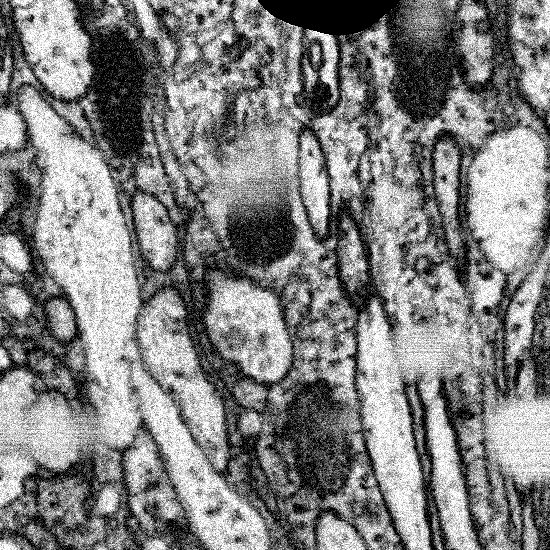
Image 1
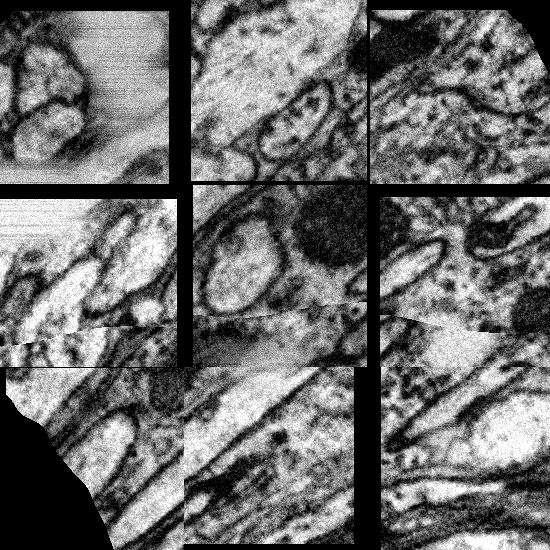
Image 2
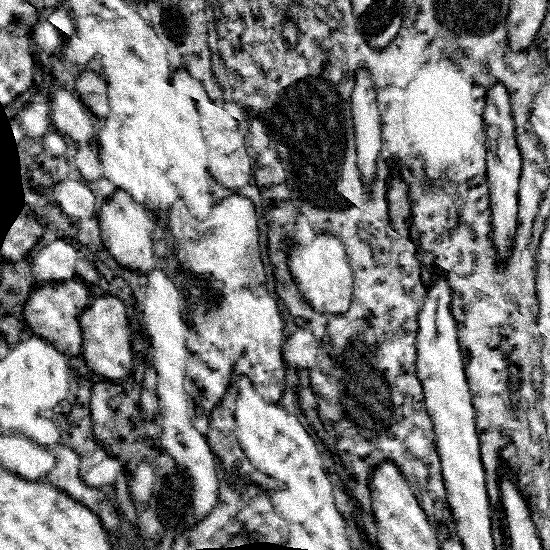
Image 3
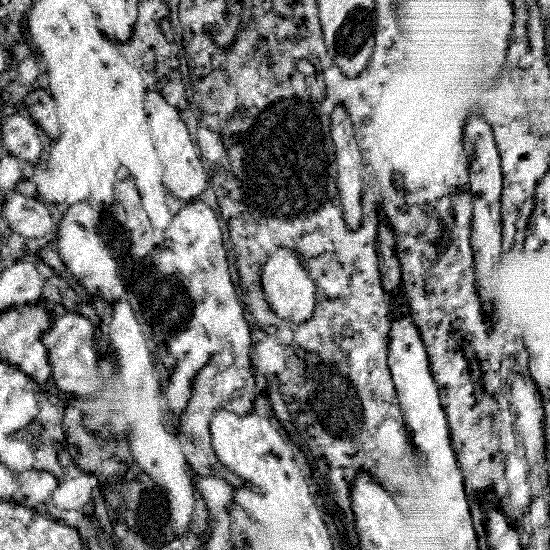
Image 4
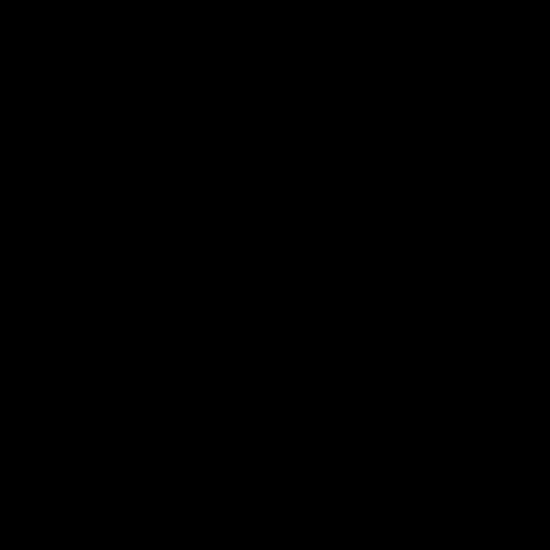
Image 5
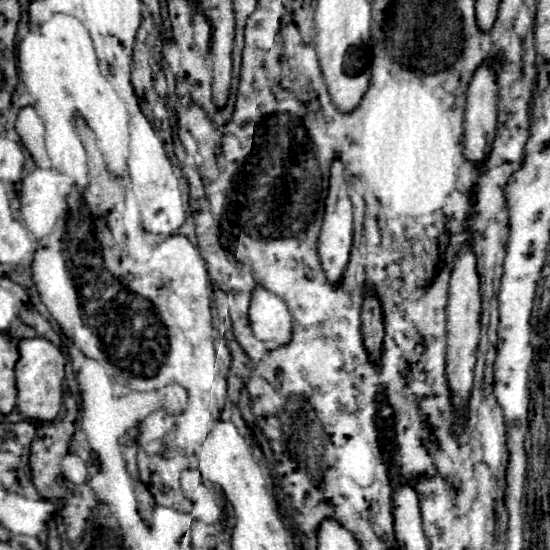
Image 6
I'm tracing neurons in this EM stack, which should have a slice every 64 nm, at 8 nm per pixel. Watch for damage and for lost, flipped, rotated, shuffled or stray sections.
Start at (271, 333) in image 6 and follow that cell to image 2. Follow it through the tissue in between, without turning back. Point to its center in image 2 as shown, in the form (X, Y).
(249, 257)

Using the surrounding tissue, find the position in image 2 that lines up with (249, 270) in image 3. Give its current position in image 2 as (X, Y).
(201, 213)

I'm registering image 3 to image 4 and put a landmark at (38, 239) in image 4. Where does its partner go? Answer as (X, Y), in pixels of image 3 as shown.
(79, 218)

